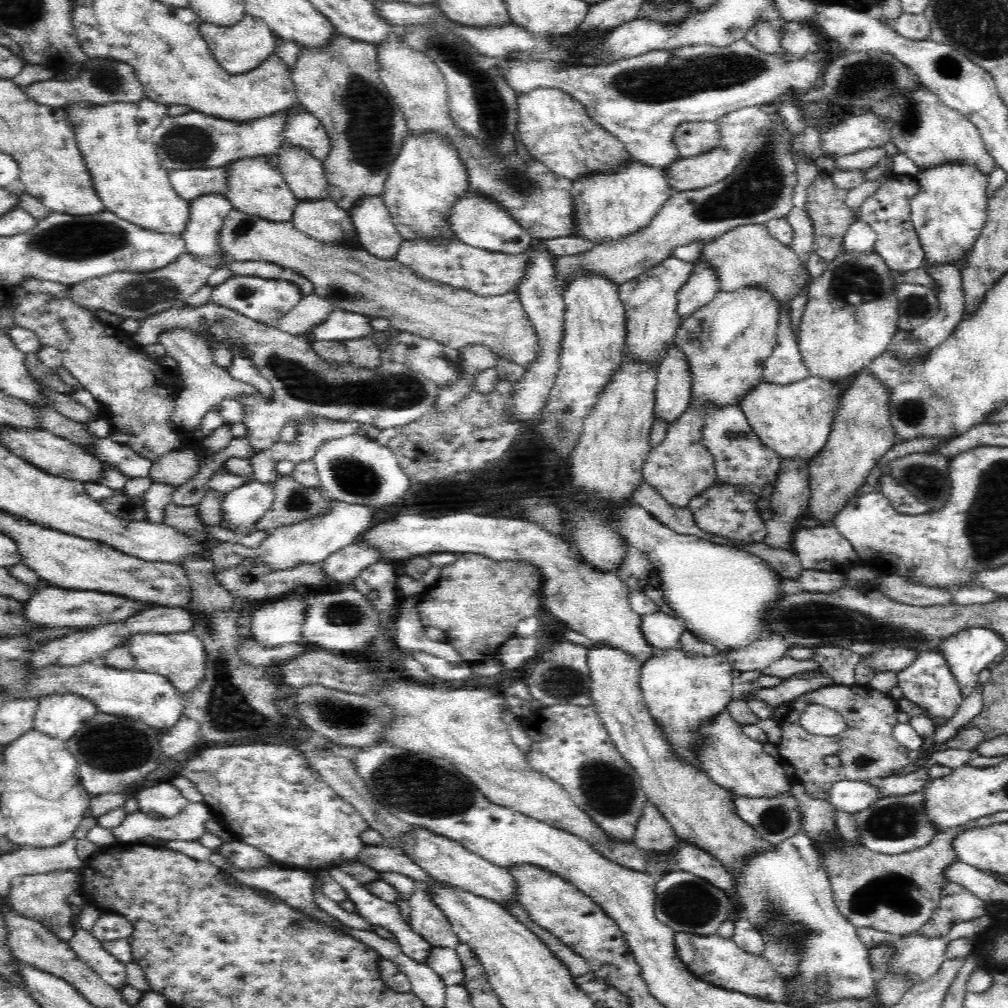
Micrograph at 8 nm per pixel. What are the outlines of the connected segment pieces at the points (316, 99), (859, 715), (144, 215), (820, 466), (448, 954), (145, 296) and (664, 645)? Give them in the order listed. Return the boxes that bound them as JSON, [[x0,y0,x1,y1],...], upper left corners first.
[[291,35,411,216],[778,685,920,800],[68,100,192,237],[805,368,897,527],[426,947,464,986],[70,252,212,320],[642,612,686,651]]

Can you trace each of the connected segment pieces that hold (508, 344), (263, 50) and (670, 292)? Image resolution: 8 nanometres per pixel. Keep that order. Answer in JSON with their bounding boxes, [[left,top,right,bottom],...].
[[222,209,538,368],[199,14,278,74],[618,258,693,373]]

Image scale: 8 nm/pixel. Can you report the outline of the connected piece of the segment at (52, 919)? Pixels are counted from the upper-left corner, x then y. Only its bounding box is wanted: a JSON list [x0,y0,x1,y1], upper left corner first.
[6,872,80,945]

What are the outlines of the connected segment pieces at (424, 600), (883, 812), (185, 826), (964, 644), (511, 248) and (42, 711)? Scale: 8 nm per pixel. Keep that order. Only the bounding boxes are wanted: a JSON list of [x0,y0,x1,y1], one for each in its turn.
[[416,552,545,663],[858,792,944,854],[112,800,216,843],[942,629,1005,700],[451,193,534,258],[33,697,98,744]]

